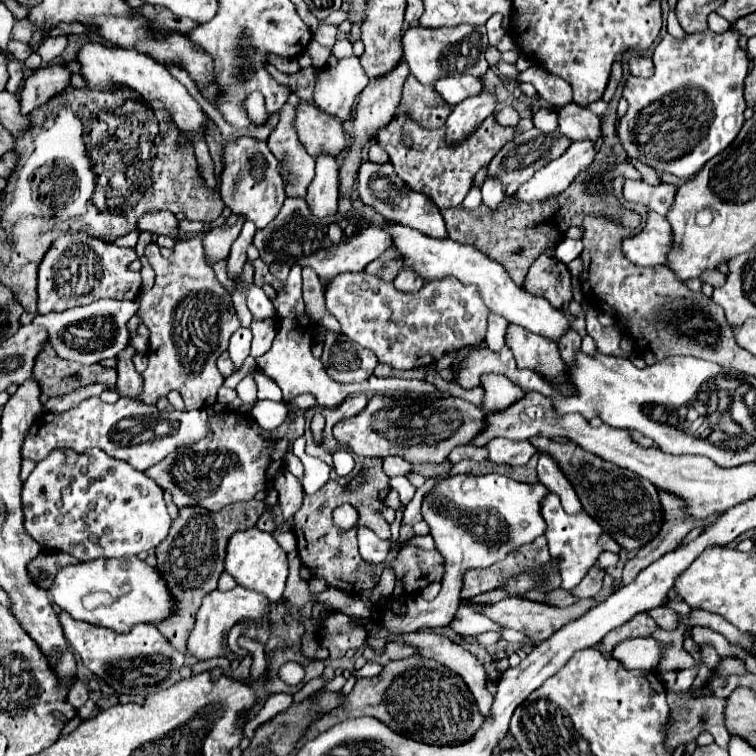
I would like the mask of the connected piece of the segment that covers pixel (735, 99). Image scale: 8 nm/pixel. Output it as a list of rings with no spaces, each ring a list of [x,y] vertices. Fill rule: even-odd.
[[[729,28],[729,32],[723,32],[723,34],[715,34],[711,30],[701,30],[701,32],[695,32],[695,34],[685,34],[683,38],[675,38],[671,34],[665,34],[659,44],[655,46],[653,50],[653,64],[655,64],[655,74],[651,78],[633,78],[629,76],[627,82],[625,82],[625,88],[623,88],[623,98],[627,100],[629,104],[629,110],[625,114],[625,118],[619,122],[619,140],[627,152],[629,158],[639,158],[641,162],[649,164],[653,170],[657,172],[669,172],[669,174],[675,174],[679,178],[691,178],[693,174],[697,174],[713,156],[717,156],[719,152],[723,152],[739,134],[745,118],[743,118],[743,112],[745,112],[745,100],[743,100],[743,80],[747,76],[747,70],[749,70],[749,60],[747,60],[747,54],[739,48],[739,32],[733,32],[733,28]]]

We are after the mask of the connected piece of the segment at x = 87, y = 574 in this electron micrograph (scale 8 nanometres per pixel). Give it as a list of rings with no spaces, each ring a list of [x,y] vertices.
[[[137,556],[127,558],[97,558],[59,570],[51,584],[53,602],[75,620],[83,620],[95,626],[111,628],[115,632],[129,632],[135,624],[155,624],[165,620],[175,600],[169,594],[163,578],[153,566],[147,566]]]

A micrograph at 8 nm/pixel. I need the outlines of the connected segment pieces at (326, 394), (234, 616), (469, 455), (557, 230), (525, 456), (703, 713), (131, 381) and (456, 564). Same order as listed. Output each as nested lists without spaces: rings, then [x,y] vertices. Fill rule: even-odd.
[[[291,266],[289,278],[283,282],[283,286],[275,292],[273,298],[273,306],[275,306],[275,316],[277,316],[277,336],[275,342],[271,346],[271,350],[259,358],[255,358],[257,368],[263,370],[263,374],[267,374],[267,378],[271,378],[281,390],[283,390],[283,398],[289,402],[299,394],[313,394],[319,402],[319,406],[323,408],[335,408],[339,406],[349,394],[393,394],[397,390],[407,390],[407,392],[415,392],[415,394],[435,394],[435,386],[425,382],[425,380],[399,380],[399,378],[377,378],[375,374],[371,374],[371,378],[367,378],[365,382],[353,382],[353,384],[339,384],[335,382],[321,360],[313,358],[311,354],[311,344],[315,338],[315,322],[305,314],[305,302],[301,298],[301,266]]]
[[[235,586],[229,592],[213,590],[203,598],[201,608],[195,614],[195,624],[191,628],[191,634],[187,638],[187,650],[195,654],[199,660],[209,660],[209,658],[226,657],[229,660],[236,659],[241,662],[242,657],[231,652],[227,648],[227,636],[233,624],[241,620],[259,620],[265,612],[269,610],[269,600],[263,598],[263,594],[251,592],[243,586]]]
[[[465,444],[465,446],[457,446],[451,450],[449,454],[449,462],[451,464],[457,464],[461,460],[475,460],[475,462],[481,462],[481,460],[487,460],[487,450],[485,448],[477,448],[473,444]]]
[[[609,154],[603,160],[593,160],[591,166],[583,170],[583,174],[579,174],[579,178],[575,178],[575,182],[567,186],[567,190],[563,190],[563,194],[547,198],[547,202],[531,202],[531,206],[515,206],[515,202],[511,202],[513,196],[505,194],[503,202],[497,208],[487,208],[485,204],[481,204],[475,210],[465,210],[463,206],[441,210],[441,216],[445,218],[447,224],[447,234],[451,240],[471,244],[485,256],[503,264],[513,282],[523,286],[525,274],[529,266],[535,262],[535,258],[539,258],[551,244],[561,242],[571,226],[581,226],[585,214],[611,214],[615,222],[629,226],[631,230],[639,228],[641,216],[637,212],[625,210],[619,198],[613,194],[611,186],[613,178],[609,176],[609,170],[615,164],[617,164],[615,154]]]
[[[493,438],[487,444],[487,450],[491,462],[509,466],[523,466],[537,452],[537,448],[529,440],[507,440],[507,438]]]
[[[687,628],[684,635],[683,647],[693,656],[696,665],[689,668],[689,670],[679,672],[675,686],[667,690],[667,702],[669,702],[669,708],[671,708],[671,718],[675,718],[675,722],[671,722],[671,726],[669,726],[667,748],[669,748],[669,750],[675,750],[679,744],[691,742],[691,740],[697,738],[701,732],[711,732],[711,736],[715,738],[715,744],[719,744],[721,748],[727,748],[727,744],[729,744],[729,732],[727,732],[725,722],[723,722],[723,714],[725,714],[725,704],[727,704],[727,702],[725,702],[725,700],[719,700],[719,698],[681,698],[681,696],[689,690],[693,678],[697,676],[701,658],[699,645],[689,636],[689,631],[690,628]]]
[[[127,344],[127,348],[117,354],[117,374],[119,374],[117,390],[125,398],[137,398],[141,388],[143,388],[143,378],[133,366],[133,356],[135,354],[137,354],[137,350],[131,344]]]
[[[457,474],[447,476],[437,490],[423,501],[423,520],[431,528],[431,536],[435,538],[435,546],[445,558],[445,578],[441,582],[441,592],[435,600],[427,602],[421,594],[409,595],[405,600],[407,603],[407,614],[405,618],[395,616],[393,612],[385,612],[381,616],[383,628],[387,628],[389,634],[409,634],[419,632],[423,628],[437,628],[447,626],[461,600],[459,590],[463,584],[463,574],[471,568],[487,568],[499,560],[503,560],[511,550],[533,542],[535,538],[545,534],[545,522],[541,516],[541,498],[547,494],[547,488],[539,484],[523,484],[503,474]],[[497,512],[499,526],[503,530],[497,542],[489,542],[485,536],[477,536],[471,526],[477,524],[479,514]]]

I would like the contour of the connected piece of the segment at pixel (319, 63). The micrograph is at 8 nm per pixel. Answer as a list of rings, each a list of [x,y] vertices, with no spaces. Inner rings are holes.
[[[311,40],[309,46],[307,46],[307,54],[313,60],[313,64],[311,64],[313,68],[323,68],[327,64],[327,58],[331,56],[331,48],[327,48],[327,46],[315,46],[315,40]]]

